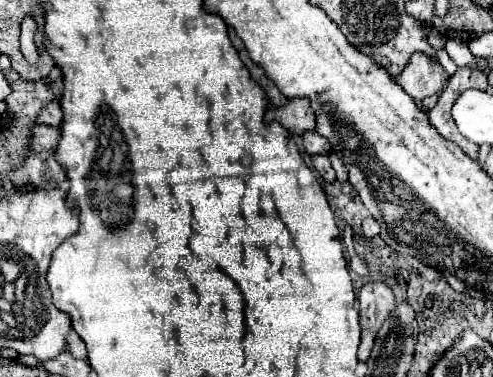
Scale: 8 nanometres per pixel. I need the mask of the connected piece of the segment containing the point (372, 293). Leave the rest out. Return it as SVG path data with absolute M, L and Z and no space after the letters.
M367 283L359 291L359 325L361 325L361 345L357 359L367 361L377 331L383 321L395 309L395 297L391 287L385 283Z

